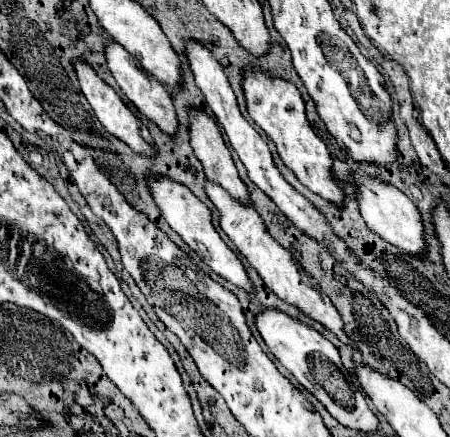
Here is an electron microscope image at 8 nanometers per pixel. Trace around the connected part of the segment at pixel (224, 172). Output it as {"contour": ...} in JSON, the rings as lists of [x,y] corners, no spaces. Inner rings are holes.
{"contour":[[[199,109],[191,111],[191,119],[191,147],[203,165],[205,177],[225,187],[225,191],[229,191],[229,195],[233,195],[233,199],[237,199],[241,205],[251,207],[253,203],[249,199],[249,191],[237,173],[217,123]]]}

